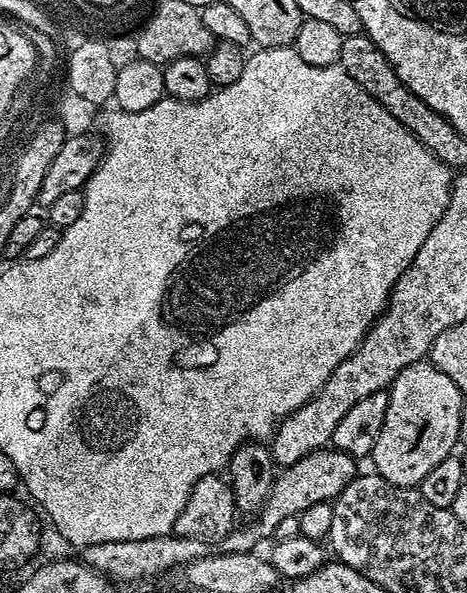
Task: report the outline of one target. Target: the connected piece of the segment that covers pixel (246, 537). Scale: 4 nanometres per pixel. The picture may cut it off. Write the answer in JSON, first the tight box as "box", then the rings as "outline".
{"box":[219,447,358,553],"outline":[[[332,447],[317,449],[311,455],[303,455],[299,463],[282,468],[273,478],[273,486],[269,497],[265,500],[259,516],[250,525],[234,528],[232,532],[219,542],[220,548],[226,553],[251,553],[258,548],[257,544],[266,537],[272,538],[273,532],[283,519],[288,516],[298,516],[311,503],[332,502],[349,486],[350,481],[358,476],[358,462],[348,457],[346,453],[338,453]]]}

